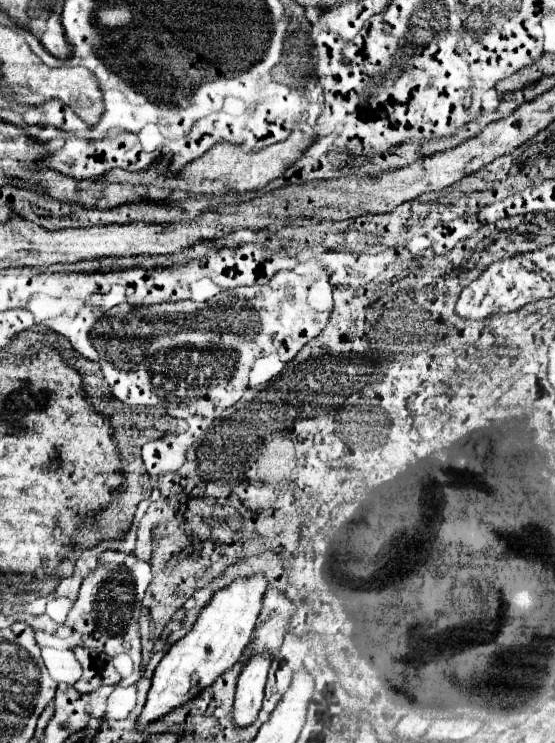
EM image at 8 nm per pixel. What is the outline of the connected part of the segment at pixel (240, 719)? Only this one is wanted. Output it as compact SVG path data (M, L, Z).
M260 652L254 654L242 668L242 674L238 676L234 714L232 714L238 726L248 726L256 720L256 714L264 698L264 686L266 686L266 674L270 670L270 662L272 662L270 652Z

